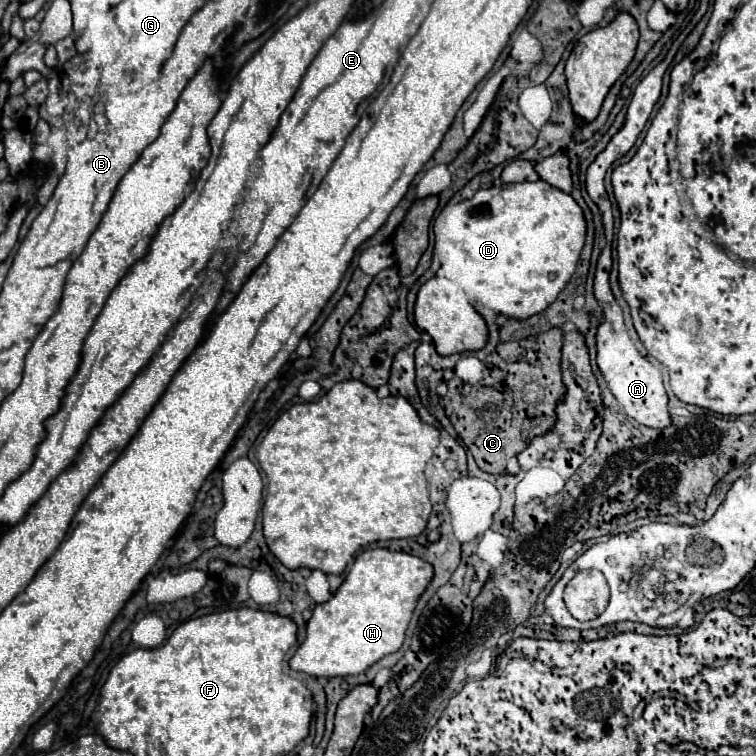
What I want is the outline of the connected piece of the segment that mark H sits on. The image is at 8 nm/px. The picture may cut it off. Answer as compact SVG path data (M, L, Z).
M366 549L360 553L350 567L346 579L338 587L338 591L324 603L316 605L312 611L312 617L306 623L306 639L296 649L292 659L288 661L290 669L312 675L312 677L348 677L364 673L370 665L380 661L382 657L398 651L404 641L404 633L408 629L408 623L412 619L412 611L416 607L416 601L424 593L426 585L430 583L434 575L432 565L428 565L424 559L408 555L404 551L388 551L388 549Z

